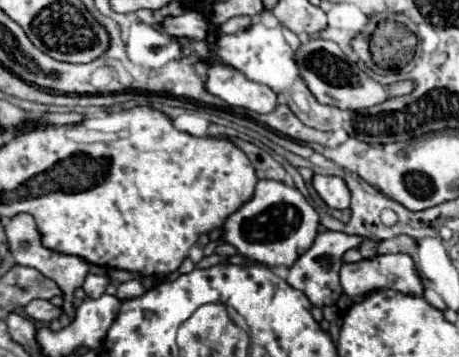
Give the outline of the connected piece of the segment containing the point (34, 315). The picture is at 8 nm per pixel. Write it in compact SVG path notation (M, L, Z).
M32 300L24 306L24 314L36 322L50 322L62 314L62 308L52 306L48 300Z

